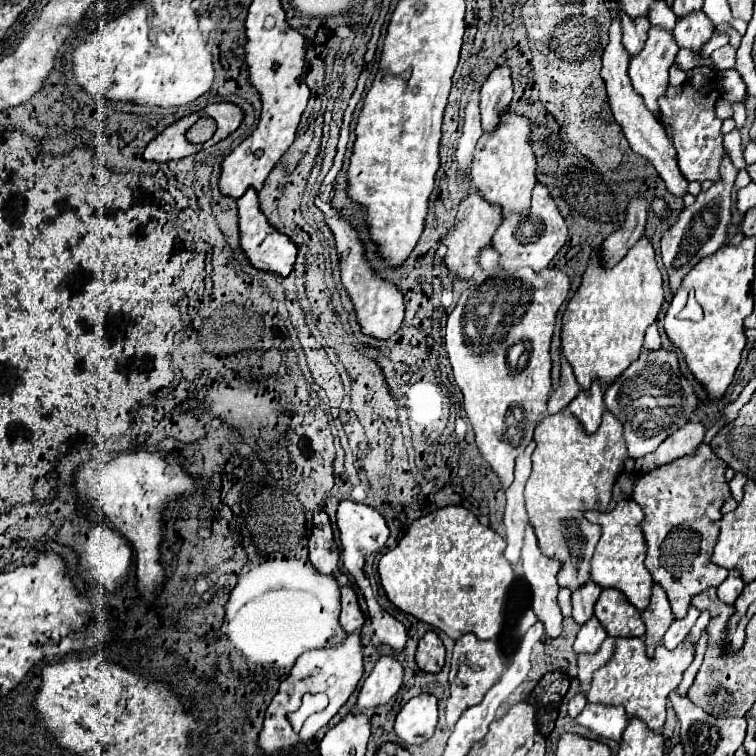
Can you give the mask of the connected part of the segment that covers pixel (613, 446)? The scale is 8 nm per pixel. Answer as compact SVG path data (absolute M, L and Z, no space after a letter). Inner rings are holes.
M566 411L544 417L534 431L534 441L536 449L532 453L532 475L526 483L526 511L530 517L530 523L534 527L538 547L540 551L550 557L560 561L560 571L558 571L558 585L566 587L570 591L580 589L590 581L590 561L596 549L596 543L600 539L600 527L588 523L582 515L586 511L604 511L612 499L612 487L618 479L618 475L624 469L624 459L628 457L626 453L626 441L622 435L622 423L606 411L602 417L602 425L598 427L596 433L586 435L582 425L570 417Z

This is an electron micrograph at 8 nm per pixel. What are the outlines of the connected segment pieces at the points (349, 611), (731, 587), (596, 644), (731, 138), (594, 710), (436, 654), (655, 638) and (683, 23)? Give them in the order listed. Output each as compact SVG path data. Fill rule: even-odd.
M342 591L344 599L342 599L342 613L340 613L340 625L346 633L354 633L356 629L360 629L364 625L364 615L360 611L360 605L354 597L354 591Z
M734 569L734 571L730 571L728 573L728 577L726 577L726 581L724 583L720 583L718 585L718 597L720 597L720 601L724 601L724 603L728 603L728 605L734 605L734 601L738 599L738 595L742 593L742 589L744 589L744 581L742 581L742 575L738 573L738 569Z
M592 617L586 625L580 627L578 631L578 637L574 641L574 651L580 655L580 653L596 653L602 645L602 641L606 639L606 631L602 629L600 621L596 617Z
M736 128L723 135L723 144L725 149L728 151L734 166L738 170L744 169L747 164L743 157L741 137L739 131Z
M588 703L584 711L576 717L576 723L590 729L598 737L614 739L616 743L620 743L628 717L624 713L614 713L614 711L622 711L622 707L604 707Z
M428 631L416 649L416 663L426 673L438 673L444 667L444 645L434 631Z
M654 585L652 589L652 601L642 611L642 621L646 625L646 655L652 657L658 643L662 643L662 637L666 629L670 627L670 621L674 621L666 591L660 585Z
M700 9L698 13L690 13L690 17L678 17L672 33L674 33L678 47L686 47L686 49L692 49L694 53L698 53L702 49L702 45L714 33L714 23Z

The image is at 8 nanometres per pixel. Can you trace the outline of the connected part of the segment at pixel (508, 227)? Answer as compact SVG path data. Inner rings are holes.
M536 183L532 191L530 209L526 213L510 213L510 217L504 217L502 225L492 237L492 245L500 253L498 263L502 269L516 271L522 267L530 267L538 273L550 265L550 261L566 243L566 237L568 237L568 229L564 217L560 215L554 199L550 197L550 191L546 191L546 185Z

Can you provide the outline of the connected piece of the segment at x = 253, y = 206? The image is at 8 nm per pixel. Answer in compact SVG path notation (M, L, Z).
M248 189L242 199L236 201L238 205L238 229L240 229L240 249L246 255L248 263L260 271L272 271L280 277L288 277L292 273L292 265L296 261L298 247L282 233L278 233L264 217L258 207L258 193Z

